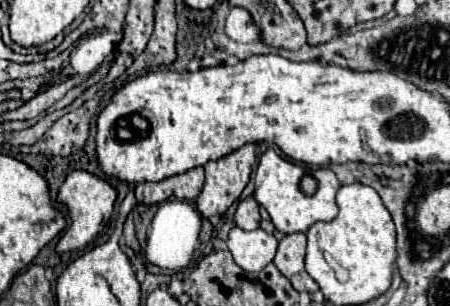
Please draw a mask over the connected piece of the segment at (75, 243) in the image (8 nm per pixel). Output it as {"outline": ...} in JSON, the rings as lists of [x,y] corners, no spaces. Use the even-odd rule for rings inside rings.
{"outline":[[[75,170],[63,182],[57,198],[59,198],[59,202],[67,204],[71,220],[73,220],[71,226],[67,228],[67,232],[57,242],[57,252],[69,252],[69,250],[85,248],[103,230],[103,226],[109,222],[109,218],[113,214],[113,204],[117,200],[117,190],[107,180],[103,180],[103,178],[99,178],[91,172]]]}

